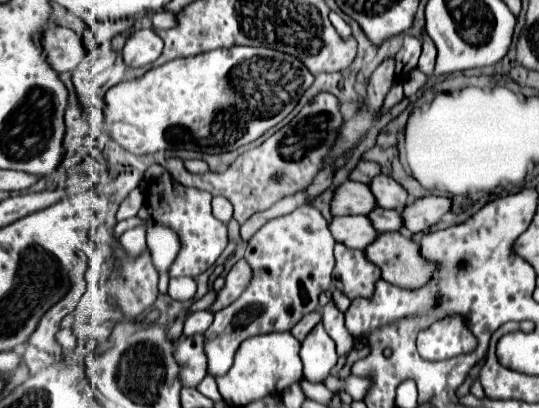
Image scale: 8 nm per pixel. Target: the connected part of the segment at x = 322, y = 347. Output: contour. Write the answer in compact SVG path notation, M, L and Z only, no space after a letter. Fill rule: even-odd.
M322 322L312 328L312 332L302 342L300 358L304 362L304 378L308 382L322 382L330 368L334 368L338 354L334 340L326 334Z

